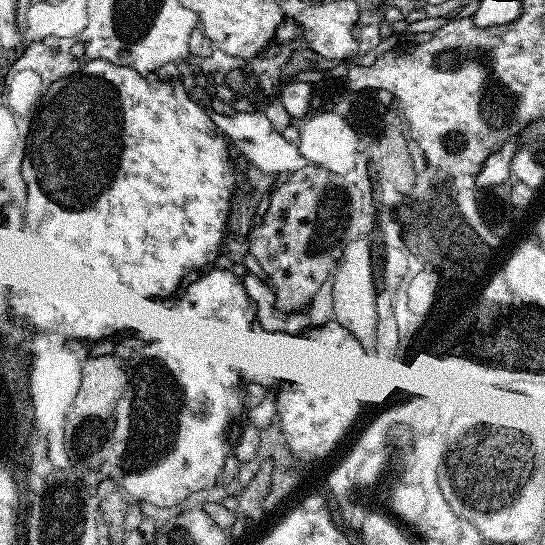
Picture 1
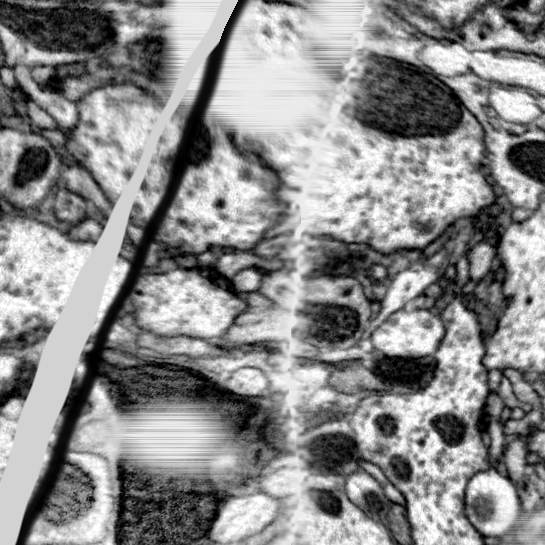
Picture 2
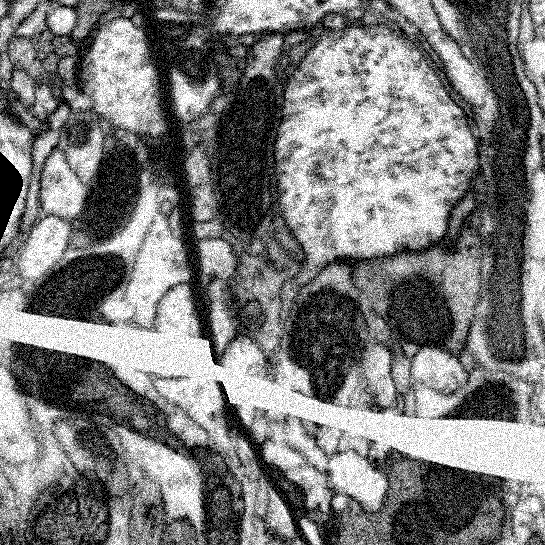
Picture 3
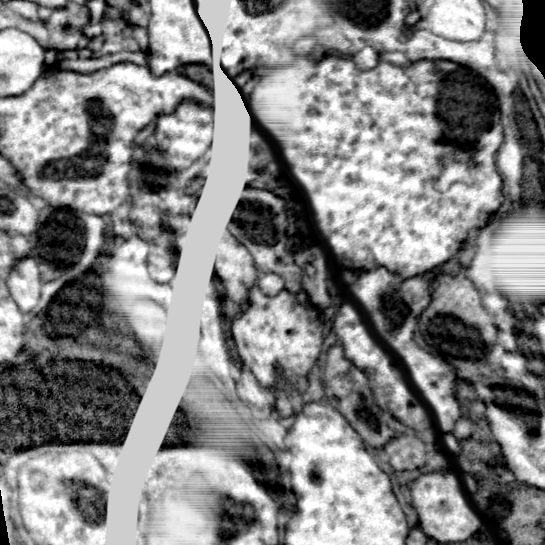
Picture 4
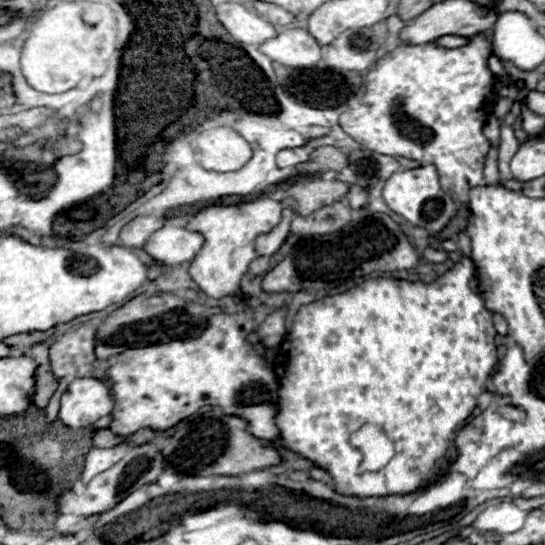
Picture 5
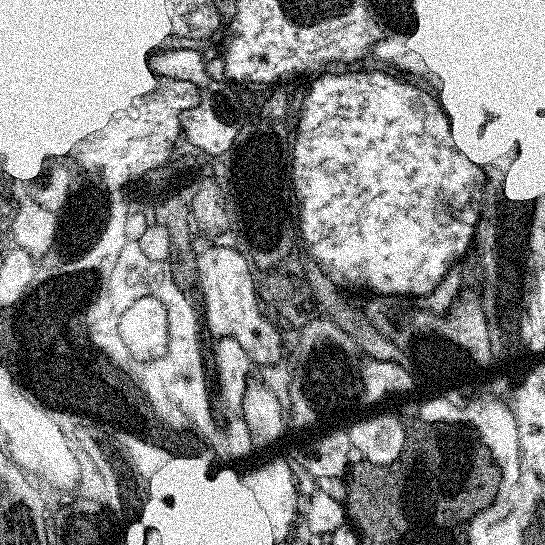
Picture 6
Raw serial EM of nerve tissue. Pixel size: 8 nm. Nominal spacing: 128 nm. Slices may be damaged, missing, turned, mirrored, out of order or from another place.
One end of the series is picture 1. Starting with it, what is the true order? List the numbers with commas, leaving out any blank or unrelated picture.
1, 2, 4, 5, 6, 3

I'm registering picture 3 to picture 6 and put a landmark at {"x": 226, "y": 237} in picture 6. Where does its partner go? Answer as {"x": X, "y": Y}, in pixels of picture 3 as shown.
{"x": 212, "y": 236}

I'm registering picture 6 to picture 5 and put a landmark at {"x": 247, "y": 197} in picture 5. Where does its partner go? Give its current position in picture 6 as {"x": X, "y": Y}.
{"x": 193, "y": 300}

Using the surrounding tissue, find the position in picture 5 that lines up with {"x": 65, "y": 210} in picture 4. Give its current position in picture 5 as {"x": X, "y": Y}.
{"x": 351, "y": 92}

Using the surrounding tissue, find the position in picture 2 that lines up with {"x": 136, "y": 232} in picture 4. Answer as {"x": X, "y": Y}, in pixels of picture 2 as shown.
{"x": 323, "y": 387}

